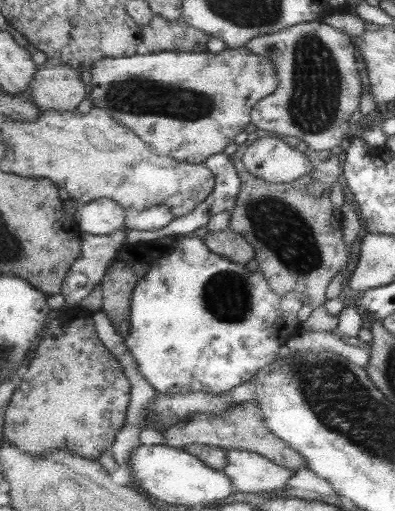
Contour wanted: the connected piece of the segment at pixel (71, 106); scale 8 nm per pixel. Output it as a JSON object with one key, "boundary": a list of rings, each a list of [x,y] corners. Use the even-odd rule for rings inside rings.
{"boundary":[[[52,61],[41,68],[33,81],[32,95],[43,112],[77,111],[92,94],[92,86],[81,79],[81,71]]]}

